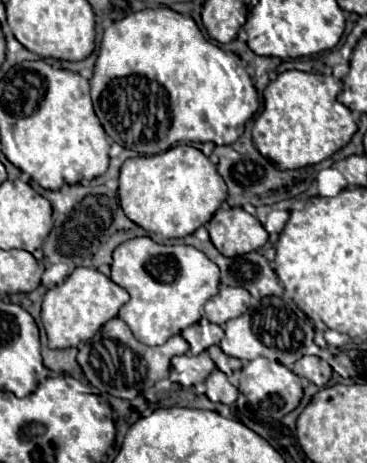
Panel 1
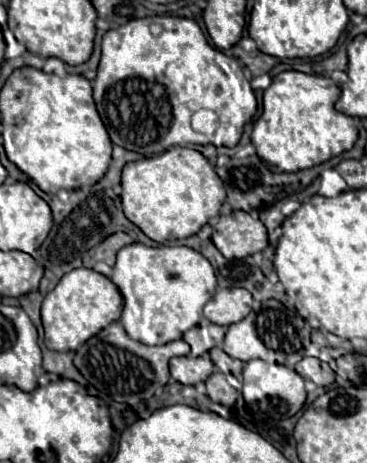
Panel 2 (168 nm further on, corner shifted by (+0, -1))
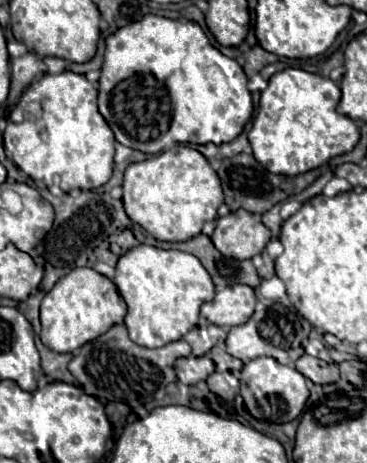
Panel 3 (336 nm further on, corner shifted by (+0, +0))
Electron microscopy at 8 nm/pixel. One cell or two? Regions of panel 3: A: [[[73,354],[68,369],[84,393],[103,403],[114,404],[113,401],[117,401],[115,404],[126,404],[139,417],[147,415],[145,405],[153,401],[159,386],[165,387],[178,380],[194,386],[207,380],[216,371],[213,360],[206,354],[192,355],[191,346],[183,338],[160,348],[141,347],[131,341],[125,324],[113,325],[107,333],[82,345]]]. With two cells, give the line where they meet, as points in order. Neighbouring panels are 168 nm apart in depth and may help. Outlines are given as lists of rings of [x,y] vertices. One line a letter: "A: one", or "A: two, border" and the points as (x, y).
A: two, border (191, 355), (181, 356), (173, 363), (175, 376), (178, 379)

